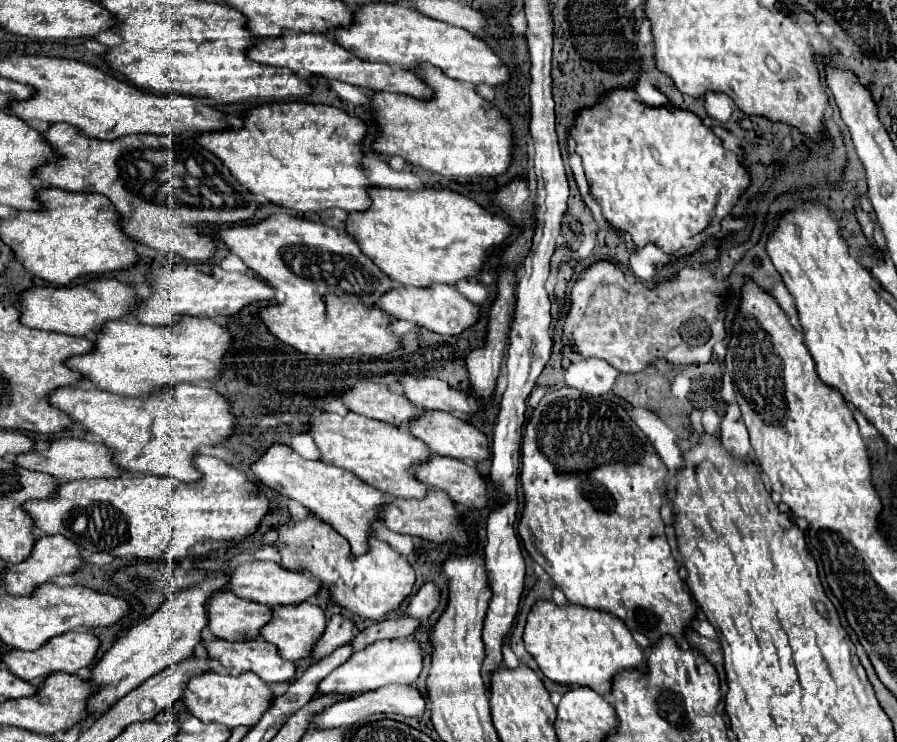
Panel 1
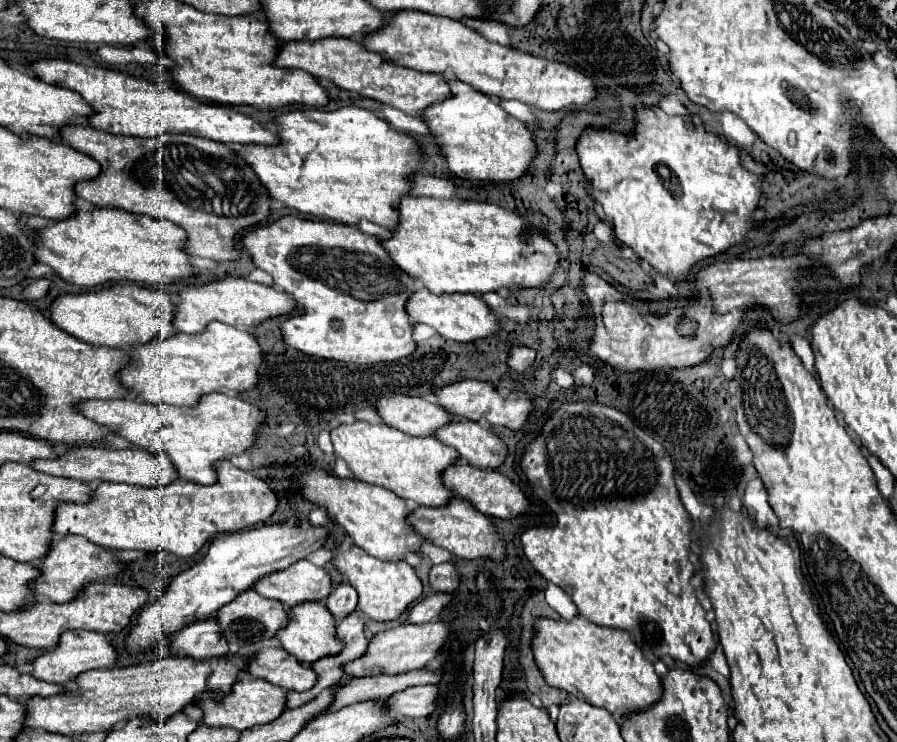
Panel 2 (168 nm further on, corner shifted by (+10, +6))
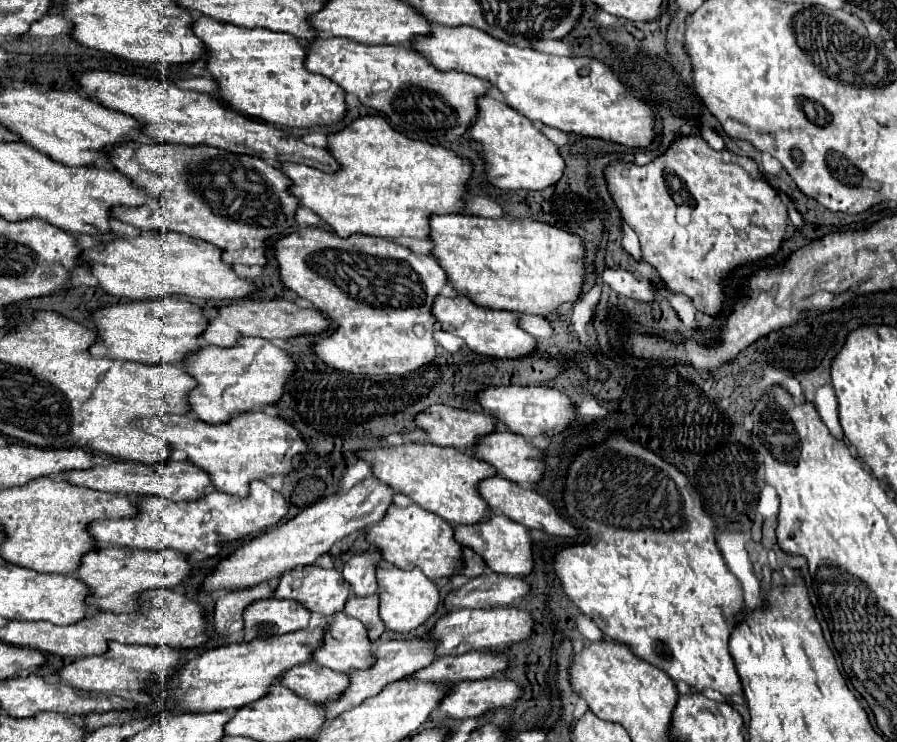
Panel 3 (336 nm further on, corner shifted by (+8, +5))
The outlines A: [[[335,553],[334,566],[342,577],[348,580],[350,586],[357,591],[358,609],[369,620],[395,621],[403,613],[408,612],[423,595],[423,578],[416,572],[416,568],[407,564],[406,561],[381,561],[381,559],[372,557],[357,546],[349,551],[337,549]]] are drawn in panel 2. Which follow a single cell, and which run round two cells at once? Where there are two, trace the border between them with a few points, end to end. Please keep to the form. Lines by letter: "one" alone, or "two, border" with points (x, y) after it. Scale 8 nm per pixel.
A: one

